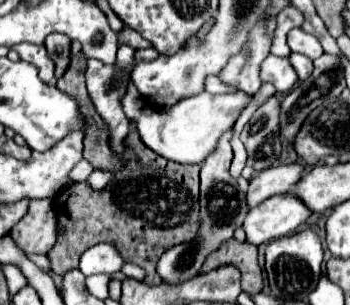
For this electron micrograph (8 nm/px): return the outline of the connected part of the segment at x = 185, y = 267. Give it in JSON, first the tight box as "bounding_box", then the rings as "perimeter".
{"bounding_box":[157,132,249,286],"perimeter":[[[231,132],[225,134],[225,138],[221,138],[217,150],[201,164],[201,196],[199,196],[201,222],[199,222],[197,236],[191,242],[181,242],[181,244],[171,246],[159,258],[157,274],[161,274],[161,280],[165,284],[177,286],[181,282],[187,282],[187,280],[199,276],[207,256],[211,252],[219,250],[225,240],[231,240],[235,228],[241,228],[245,222],[245,216],[249,214],[245,194],[239,190],[237,182],[229,176],[229,166],[231,166],[231,158],[233,158],[229,140],[231,140]]]}

